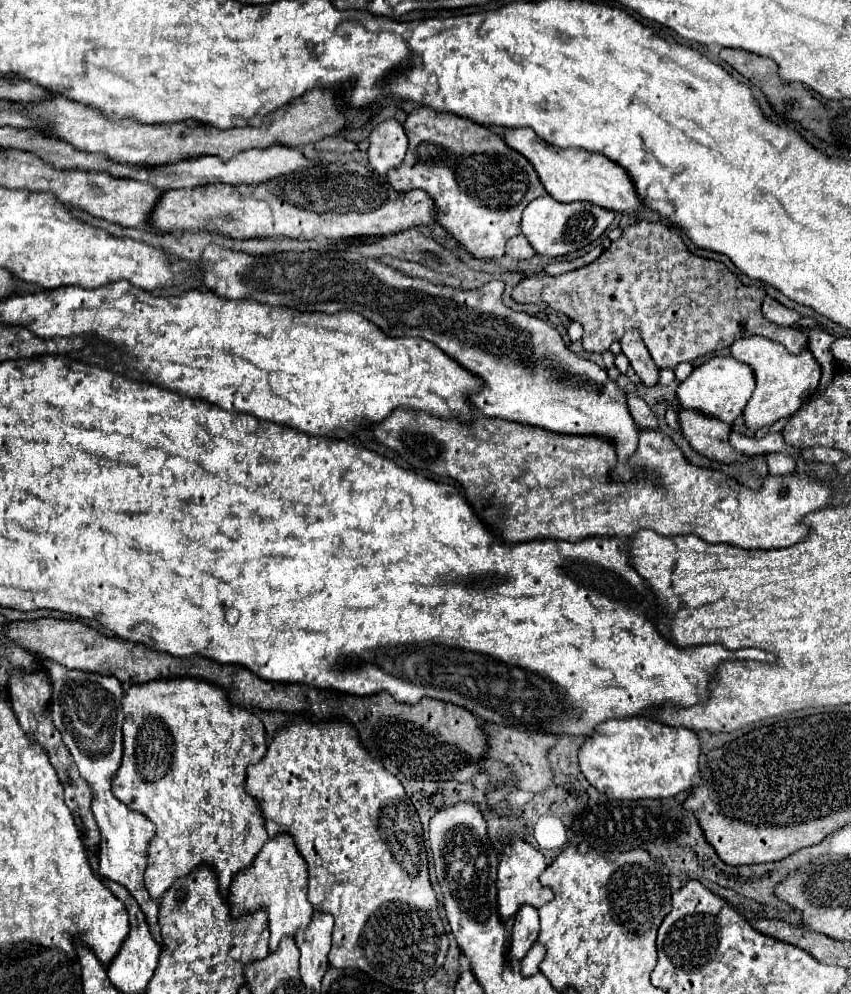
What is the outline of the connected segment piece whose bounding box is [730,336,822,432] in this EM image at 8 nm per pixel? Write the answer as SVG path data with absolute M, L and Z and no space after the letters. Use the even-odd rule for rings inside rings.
M748 336L748 338L736 340L730 350L738 362L752 368L756 378L754 394L742 412L744 424L752 432L764 426L770 426L780 418L792 416L816 392L820 384L822 370L810 350L802 350L802 354L794 356L782 344L772 342L764 336Z

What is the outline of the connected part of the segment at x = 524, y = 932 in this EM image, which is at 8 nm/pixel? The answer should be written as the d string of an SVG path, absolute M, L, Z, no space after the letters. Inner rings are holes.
M526 906L526 908L518 910L518 916L516 916L514 928L512 928L510 950L508 950L506 962L522 960L526 956L526 952L532 948L532 944L536 942L538 932L540 932L538 910L532 908L532 906Z

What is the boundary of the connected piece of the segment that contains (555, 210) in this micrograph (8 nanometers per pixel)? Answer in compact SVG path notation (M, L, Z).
M544 194L540 198L534 198L528 208L522 214L522 234L530 240L532 248L536 250L536 254L542 256L550 256L550 258L558 258L570 252L576 252L584 246L588 246L590 242L594 242L614 220L614 212L590 202L572 202L572 204L562 204L558 200L554 200L552 196Z

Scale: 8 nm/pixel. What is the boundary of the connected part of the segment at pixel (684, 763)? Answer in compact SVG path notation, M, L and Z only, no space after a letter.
M650 716L606 720L578 750L580 772L600 792L616 800L670 798L692 788L698 772L700 742L696 732L672 728Z

